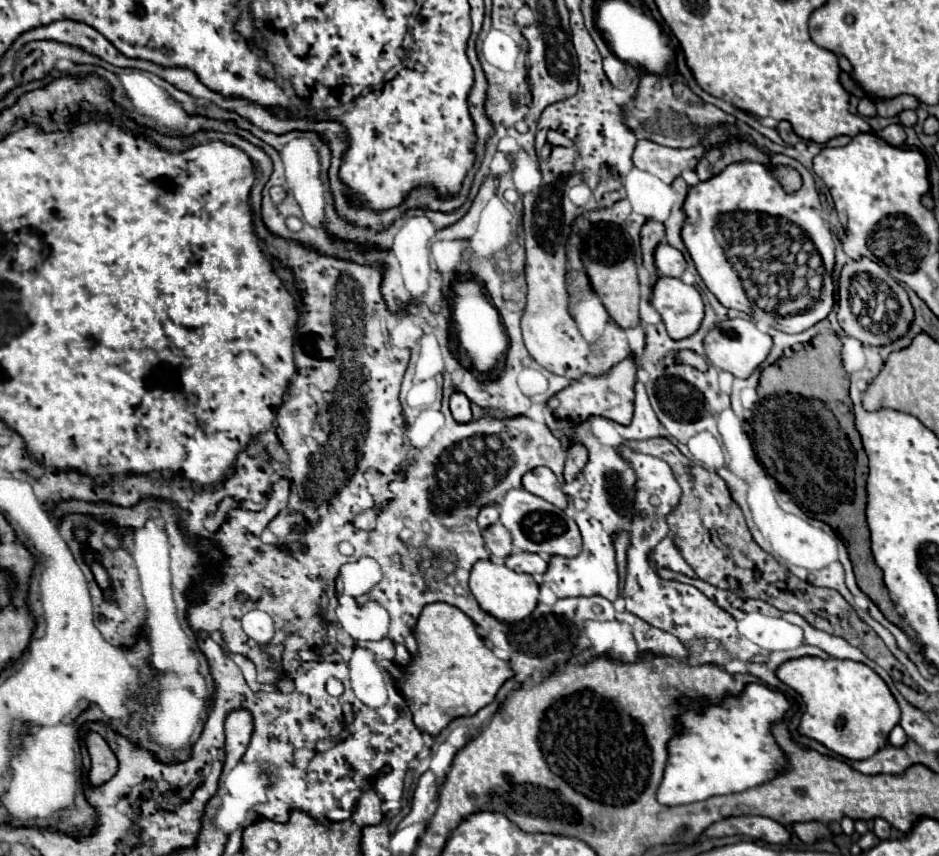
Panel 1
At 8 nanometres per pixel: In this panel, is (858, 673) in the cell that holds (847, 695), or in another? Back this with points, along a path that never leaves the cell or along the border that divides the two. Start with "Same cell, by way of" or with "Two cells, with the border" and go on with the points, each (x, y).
Same cell, by way of (850, 684)

